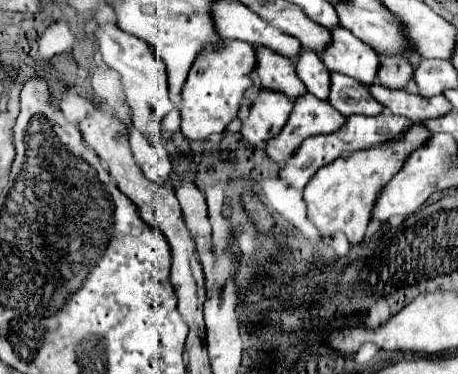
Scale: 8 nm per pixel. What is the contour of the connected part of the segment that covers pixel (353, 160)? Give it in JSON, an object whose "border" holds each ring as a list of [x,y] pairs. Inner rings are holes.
{"border":[[[411,126],[405,138],[399,138],[391,144],[383,144],[369,150],[353,152],[349,160],[337,158],[335,162],[319,168],[315,176],[303,190],[303,198],[307,198],[307,218],[315,224],[321,236],[333,236],[335,232],[343,232],[351,246],[361,244],[363,234],[369,226],[371,208],[381,192],[381,188],[401,170],[405,158],[419,146],[425,144],[429,132],[423,126]]]}

